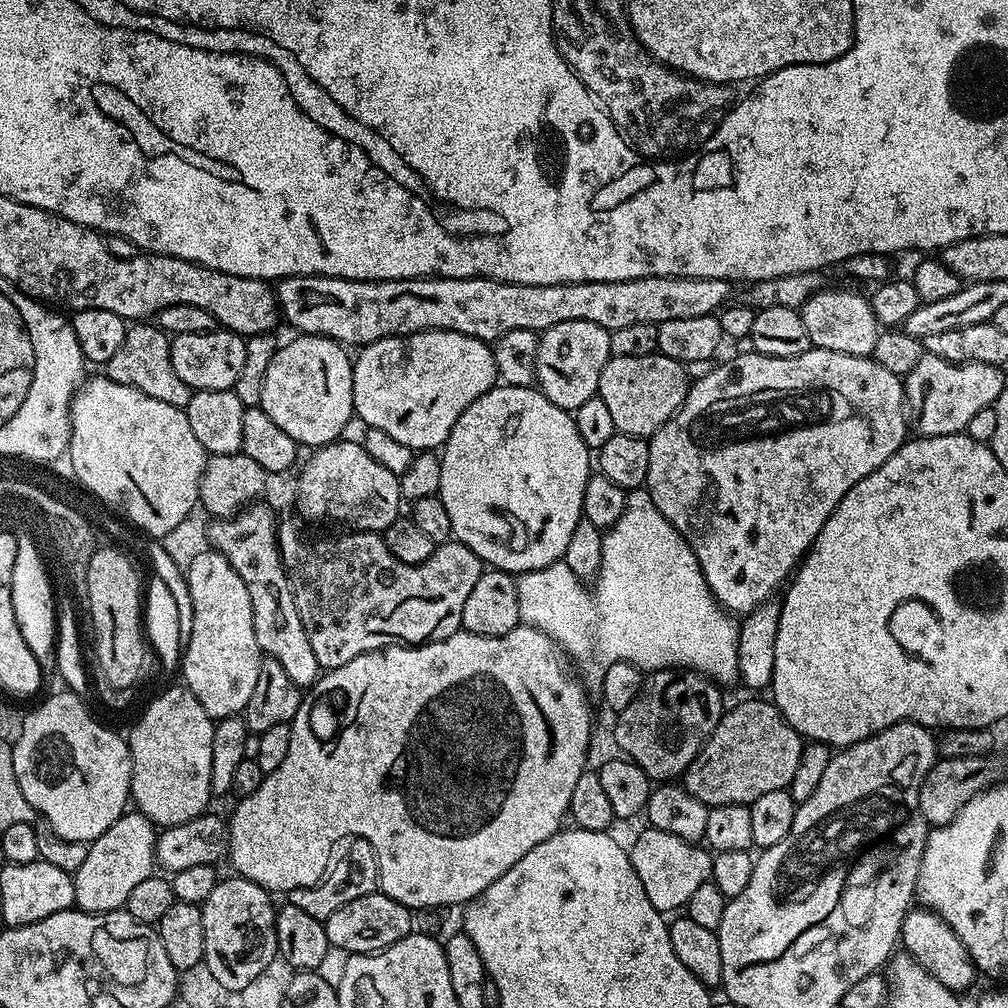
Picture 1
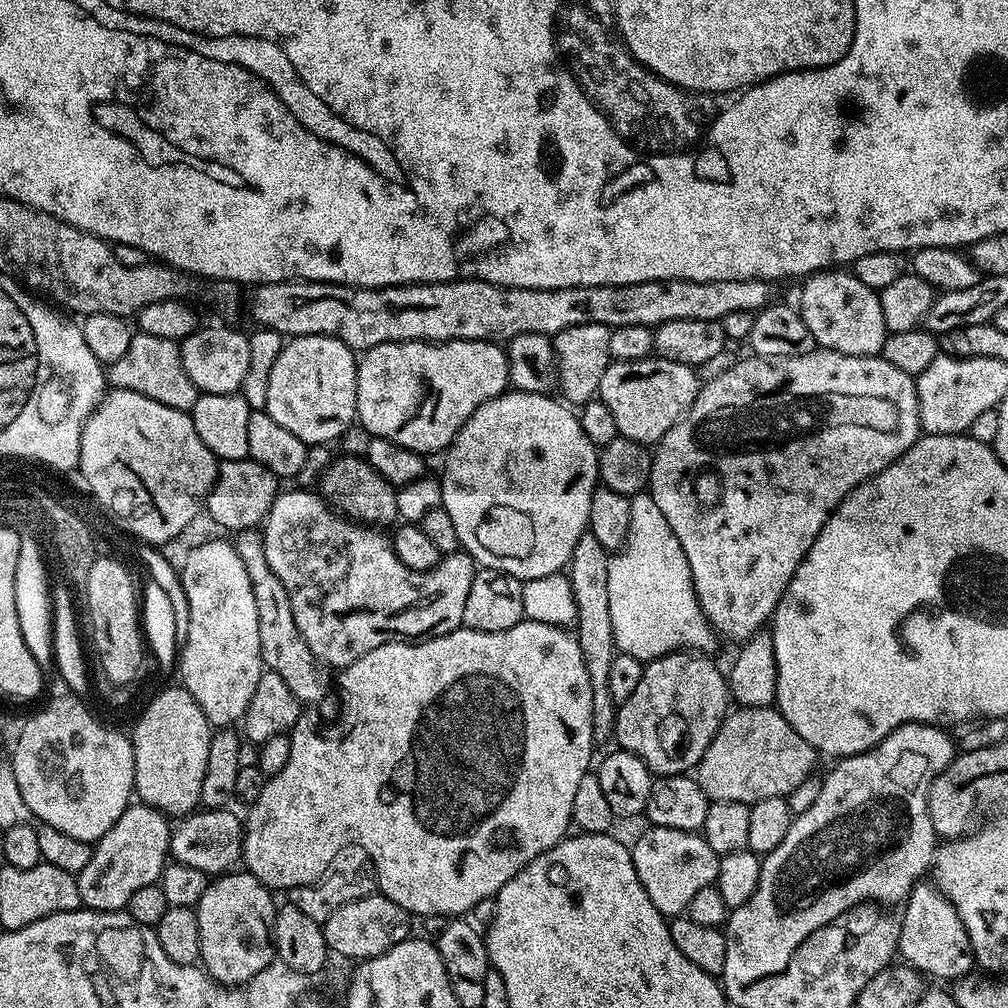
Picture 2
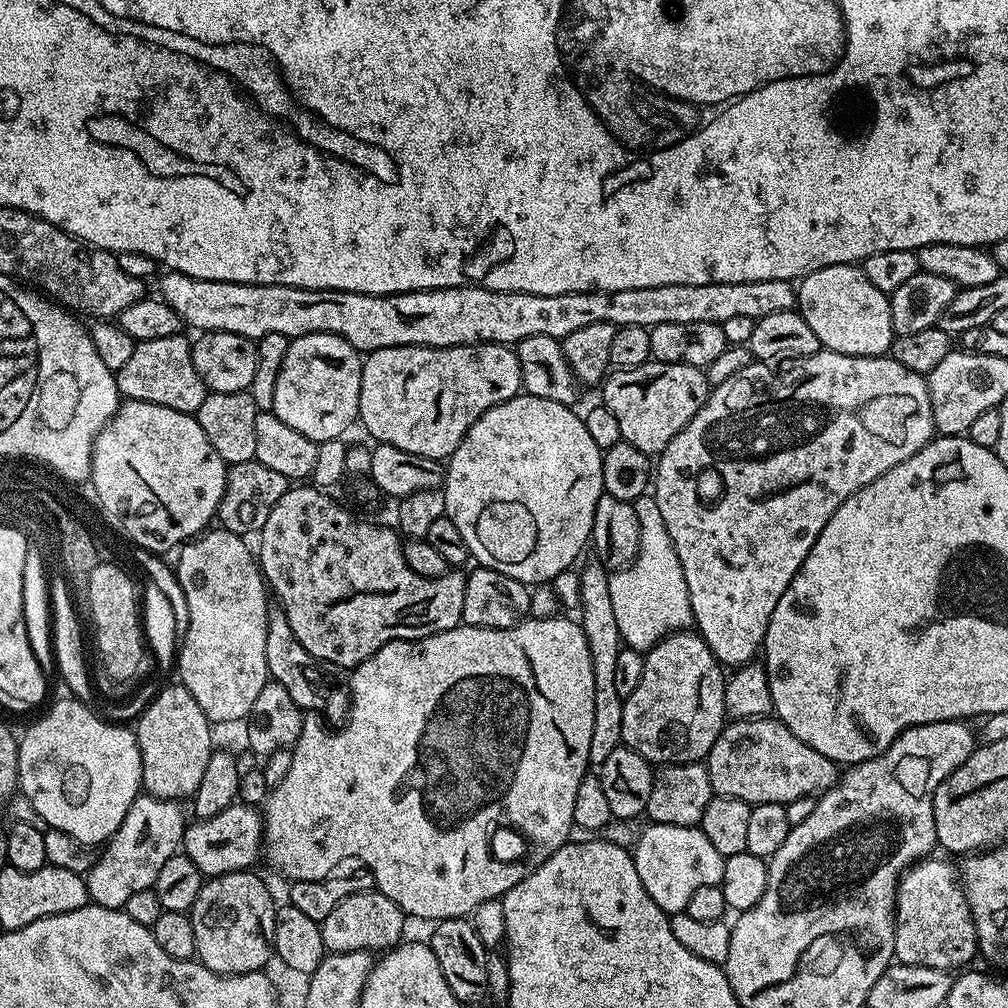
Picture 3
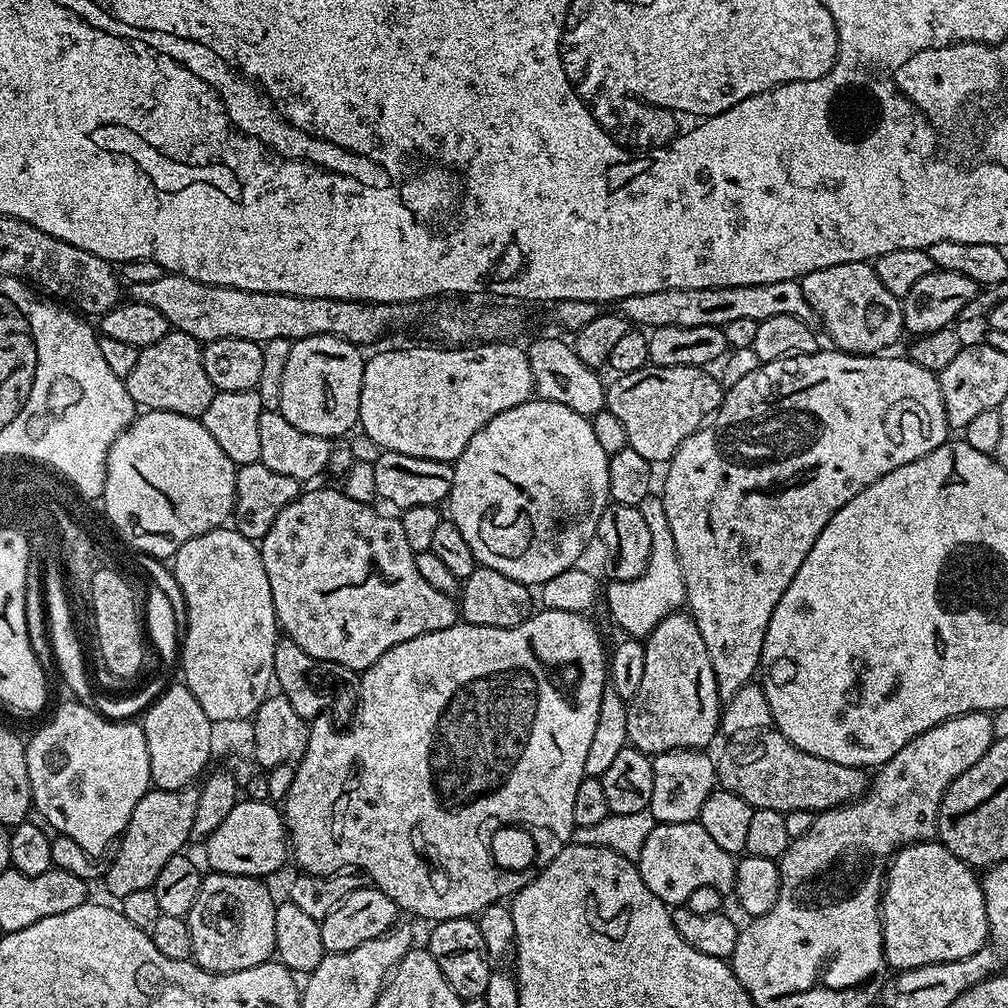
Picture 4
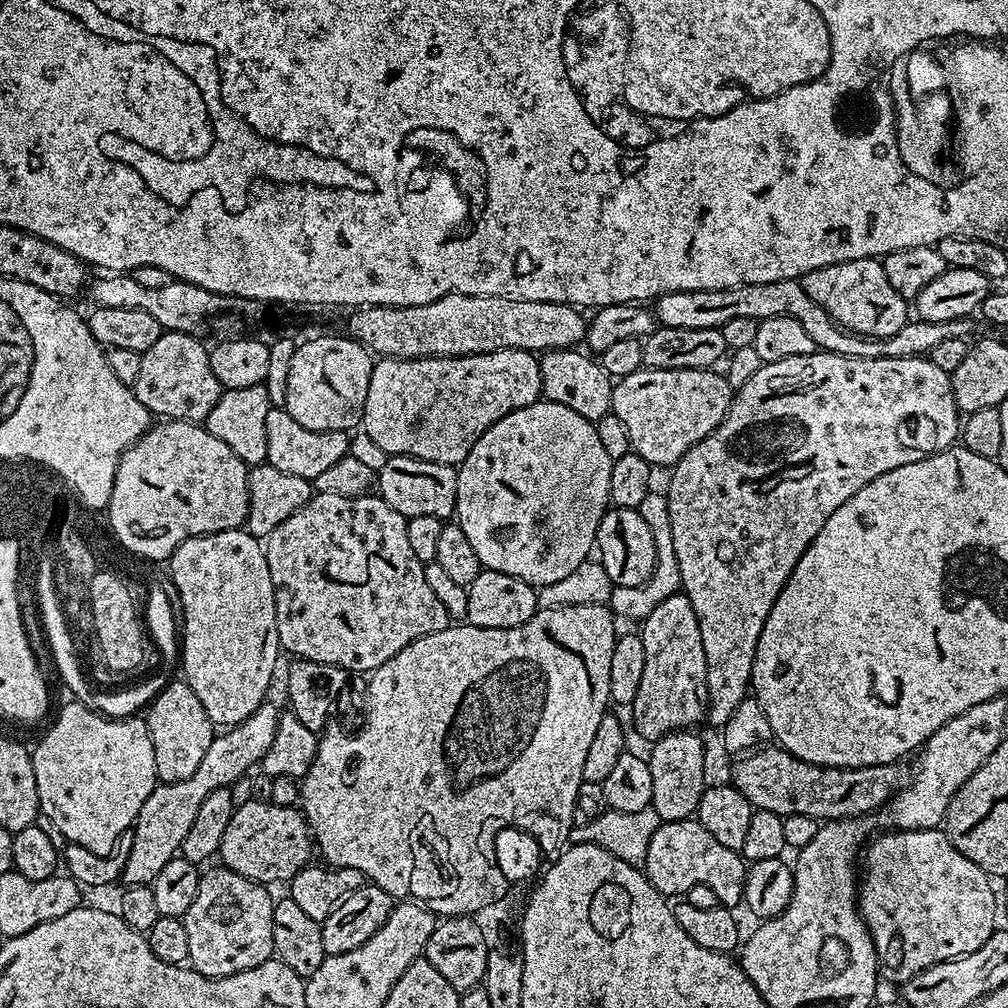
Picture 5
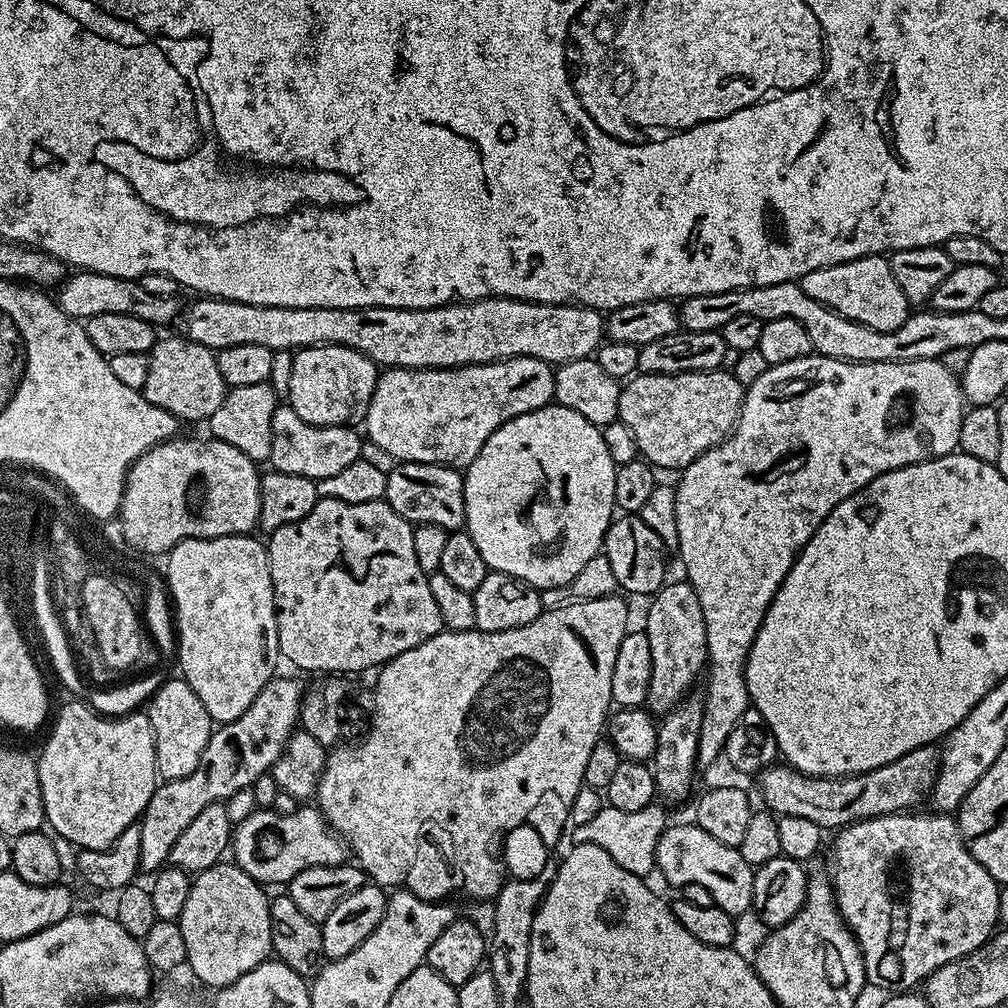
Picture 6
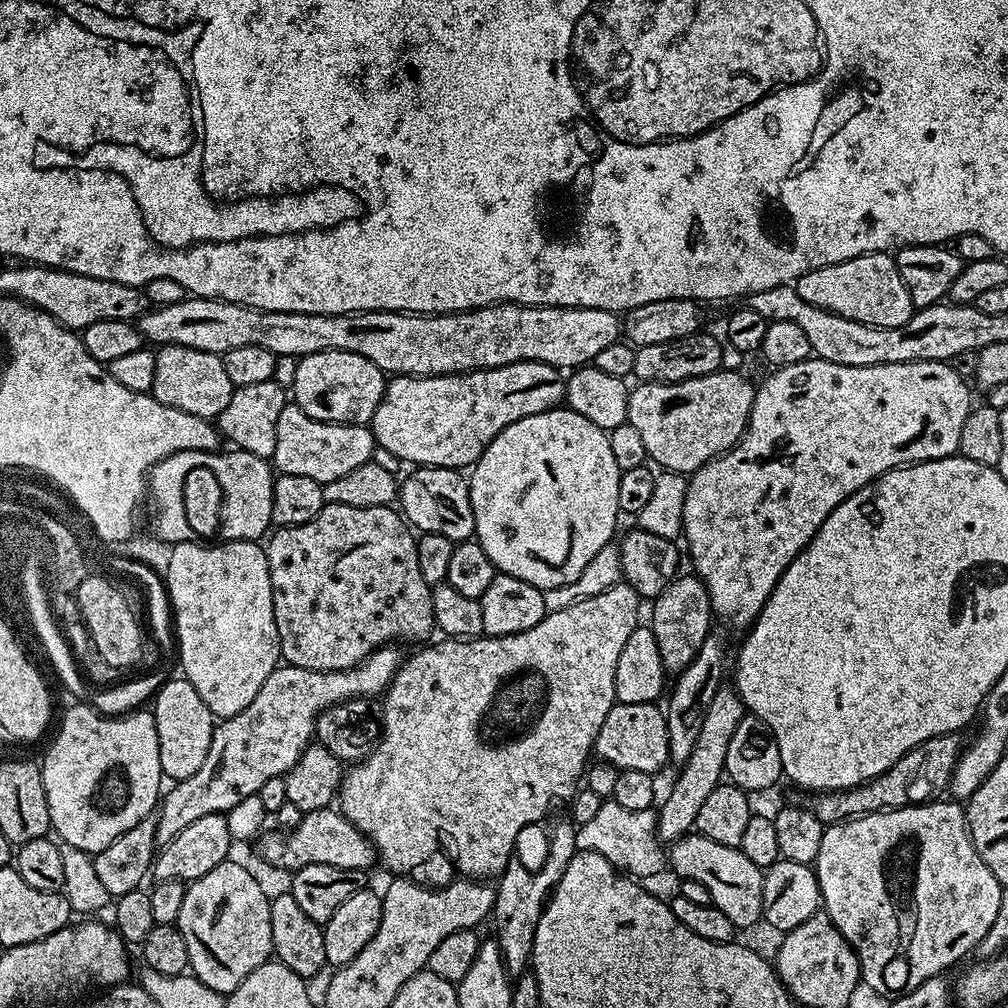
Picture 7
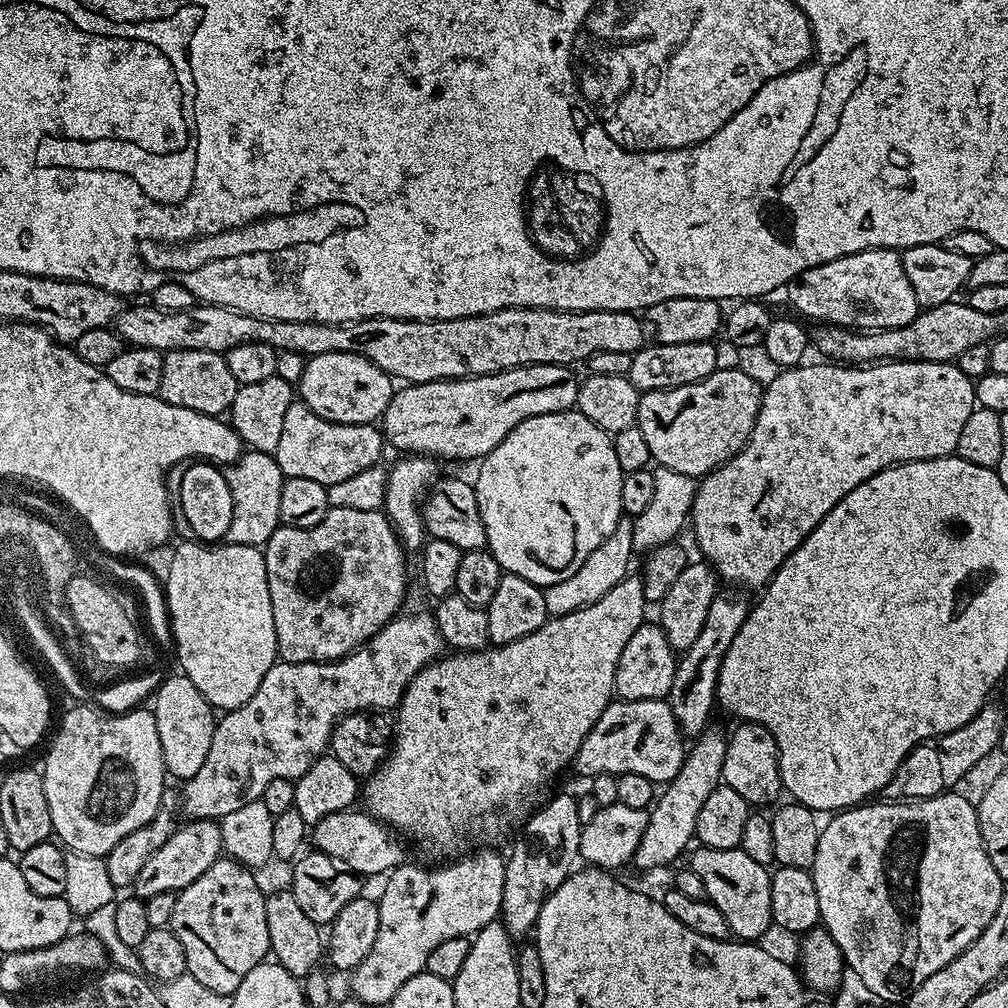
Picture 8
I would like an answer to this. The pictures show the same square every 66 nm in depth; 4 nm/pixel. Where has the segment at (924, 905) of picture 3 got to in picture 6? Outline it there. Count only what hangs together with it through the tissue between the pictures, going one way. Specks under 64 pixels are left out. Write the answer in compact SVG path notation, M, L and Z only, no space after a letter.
M905 810L849 824L835 833L830 879L836 904L856 935L867 983L899 994L923 985L934 970L961 960L991 940L1000 920L1001 885L970 854L951 815Z

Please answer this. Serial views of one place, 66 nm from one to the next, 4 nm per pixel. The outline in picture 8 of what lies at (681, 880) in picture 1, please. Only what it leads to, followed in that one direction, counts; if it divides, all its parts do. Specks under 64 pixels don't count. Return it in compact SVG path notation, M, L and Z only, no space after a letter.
M700 846L697 849L696 853L694 853L695 851L691 853L693 856L690 867L694 874L698 874L698 878L702 878L702 886L706 886L707 900L714 906L718 906L718 910L722 910L728 923L729 933L737 941L756 942L760 935L773 924L772 907L770 906L772 872L765 865L754 862L754 858L747 856L740 847L730 850L714 850Z

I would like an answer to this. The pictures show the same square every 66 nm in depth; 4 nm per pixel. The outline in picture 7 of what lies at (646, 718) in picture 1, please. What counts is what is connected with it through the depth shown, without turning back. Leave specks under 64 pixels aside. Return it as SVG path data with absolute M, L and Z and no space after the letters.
M695 574L677 575L676 579L669 582L666 590L655 597L652 608L652 621L650 627L654 638L658 638L658 652L662 654L662 666L665 673L678 674L690 662L694 662L694 654L702 650L702 642L713 631L714 613L712 603L708 597L706 586Z

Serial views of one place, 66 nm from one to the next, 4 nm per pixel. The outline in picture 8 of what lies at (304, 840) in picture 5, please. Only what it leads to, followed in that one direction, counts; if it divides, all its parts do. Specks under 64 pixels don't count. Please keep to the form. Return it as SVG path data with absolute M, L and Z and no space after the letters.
M364 810L356 811L335 812L319 820L310 832L311 843L316 843L313 844L315 851L338 858L338 862L346 862L346 866L350 866L350 870L354 870L361 878L383 877L405 863L406 856L396 845L397 837L375 816L369 816Z

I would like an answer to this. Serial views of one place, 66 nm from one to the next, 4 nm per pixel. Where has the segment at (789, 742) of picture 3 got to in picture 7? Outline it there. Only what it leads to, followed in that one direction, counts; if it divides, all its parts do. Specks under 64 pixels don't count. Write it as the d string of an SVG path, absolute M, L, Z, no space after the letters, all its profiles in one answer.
M956 734L935 736L905 756L898 758L890 770L878 774L878 778L860 784L857 788L846 788L842 792L822 792L811 797L813 814L825 824L839 824L842 820L853 820L856 816L869 816L872 812L886 812L890 808L905 808L911 804L927 804L939 797L949 787L952 771L962 751L961 737Z

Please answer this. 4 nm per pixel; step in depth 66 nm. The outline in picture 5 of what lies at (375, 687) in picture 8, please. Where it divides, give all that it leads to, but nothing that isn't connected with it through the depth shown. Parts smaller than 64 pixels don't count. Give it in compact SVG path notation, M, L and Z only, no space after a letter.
M271 702L260 704L250 718L221 731L224 732L221 736L220 733L213 735L210 750L206 750L202 763L198 765L198 770L194 770L194 774L190 774L190 778L169 784L157 783L150 798L142 802L142 810L138 810L138 818L130 832L132 845L124 856L122 873L125 885L151 885L152 880L158 878L158 870L162 870L166 862L178 855L182 838L186 838L206 794L219 788L230 788L236 779L249 775L259 765L266 750L270 750L270 742L274 742L279 717L278 708Z

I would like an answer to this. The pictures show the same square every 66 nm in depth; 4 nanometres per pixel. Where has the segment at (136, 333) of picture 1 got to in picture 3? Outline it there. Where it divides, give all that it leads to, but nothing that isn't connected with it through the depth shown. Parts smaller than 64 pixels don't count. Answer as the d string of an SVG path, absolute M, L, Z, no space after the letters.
M187 335L154 338L150 342L137 342L134 354L122 370L114 375L116 385L124 400L154 402L154 406L170 406L170 410L196 413L208 397L209 389L202 382L202 374L194 370L192 346Z

